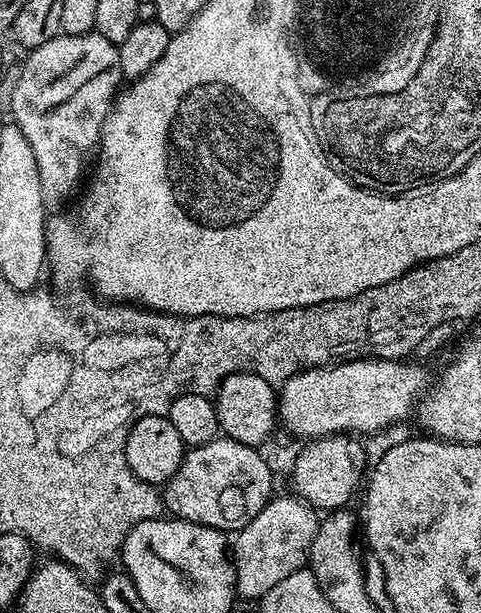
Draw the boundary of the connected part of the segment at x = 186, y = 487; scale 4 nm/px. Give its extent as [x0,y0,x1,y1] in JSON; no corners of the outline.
[164,436,274,532]

